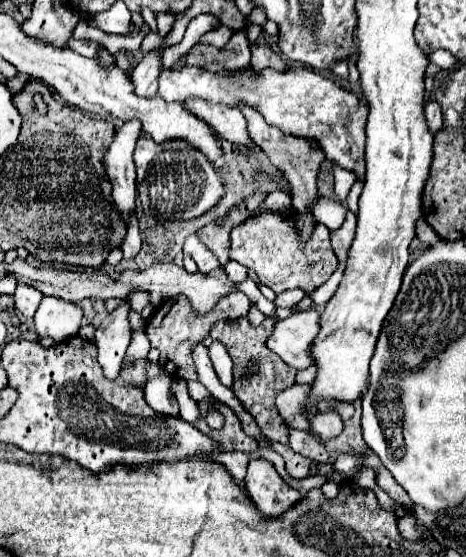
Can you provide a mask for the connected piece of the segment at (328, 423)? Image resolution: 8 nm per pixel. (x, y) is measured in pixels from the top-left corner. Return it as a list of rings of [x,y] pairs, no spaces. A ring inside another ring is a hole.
[[[318,412],[310,422],[310,430],[320,434],[324,442],[328,438],[336,438],[344,430],[344,424],[336,412]]]

